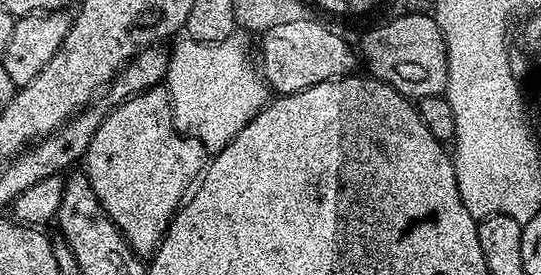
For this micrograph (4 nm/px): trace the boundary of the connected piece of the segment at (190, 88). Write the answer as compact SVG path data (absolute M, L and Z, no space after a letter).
M184 36L168 55L166 89L172 101L172 122L181 134L197 138L208 152L226 148L270 98L269 87L238 39L199 42Z

